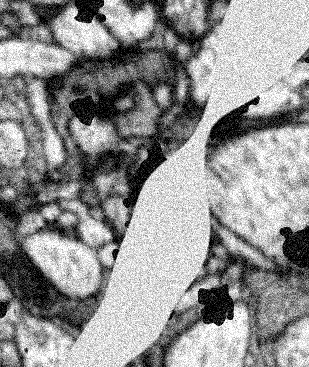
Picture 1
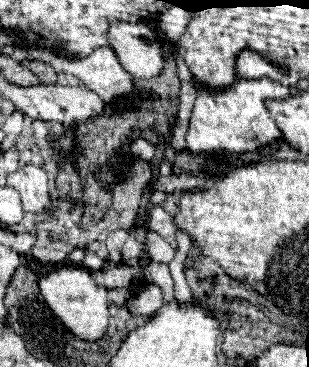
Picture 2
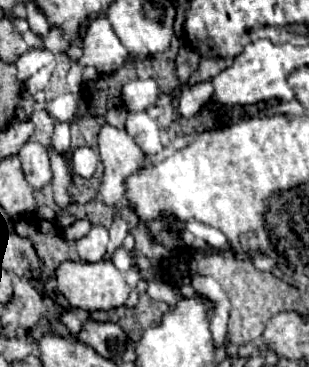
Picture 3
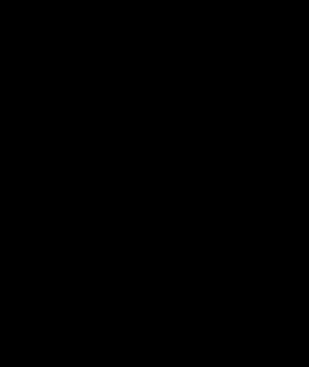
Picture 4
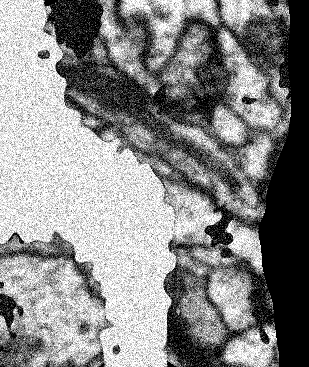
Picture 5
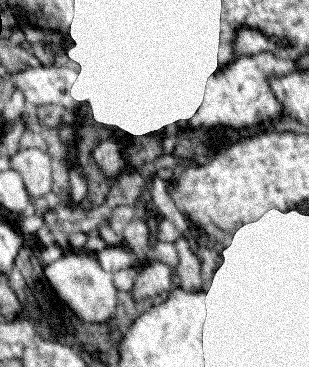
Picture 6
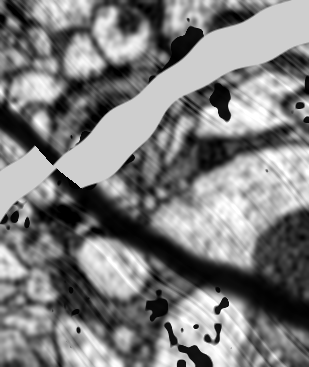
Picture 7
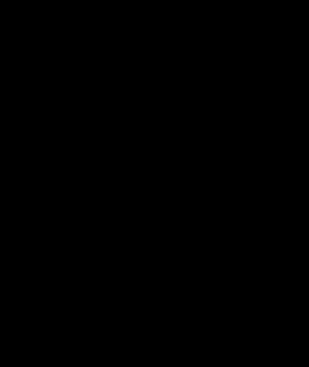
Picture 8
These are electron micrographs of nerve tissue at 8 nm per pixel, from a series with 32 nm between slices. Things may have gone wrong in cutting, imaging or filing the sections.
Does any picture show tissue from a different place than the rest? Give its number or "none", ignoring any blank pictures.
5

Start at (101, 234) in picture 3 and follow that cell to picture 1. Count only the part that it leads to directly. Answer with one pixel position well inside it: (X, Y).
(68, 222)

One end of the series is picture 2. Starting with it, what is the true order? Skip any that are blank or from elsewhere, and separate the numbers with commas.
2, 6, 1, 7, 3

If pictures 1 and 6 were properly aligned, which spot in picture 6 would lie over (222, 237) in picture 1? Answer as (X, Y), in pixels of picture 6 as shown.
(174, 224)

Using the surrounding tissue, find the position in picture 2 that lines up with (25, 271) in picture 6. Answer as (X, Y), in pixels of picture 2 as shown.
(19, 287)

